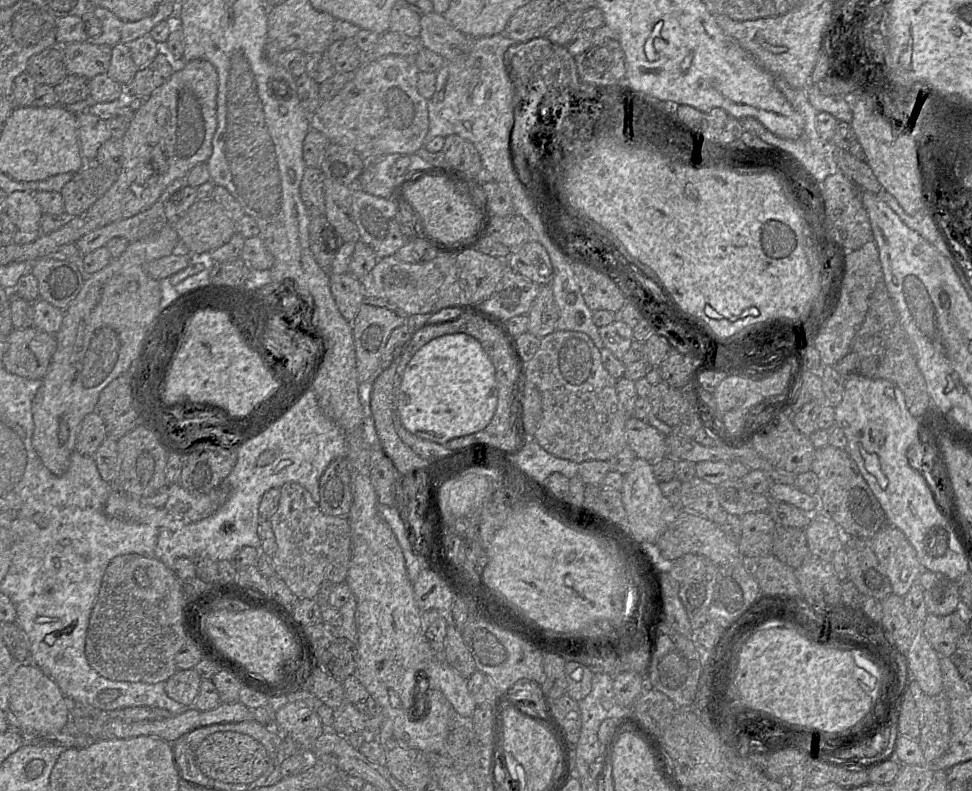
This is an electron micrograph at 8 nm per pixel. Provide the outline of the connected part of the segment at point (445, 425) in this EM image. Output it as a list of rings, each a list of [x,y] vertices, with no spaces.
[[[465,333],[436,337],[422,346],[406,365],[397,389],[402,425],[438,444],[485,429],[497,402],[494,365],[480,342]]]

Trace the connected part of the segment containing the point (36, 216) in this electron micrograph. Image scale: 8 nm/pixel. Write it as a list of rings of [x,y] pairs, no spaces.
[[[14,191],[7,195],[5,213],[17,230],[39,232],[43,212],[31,193]]]

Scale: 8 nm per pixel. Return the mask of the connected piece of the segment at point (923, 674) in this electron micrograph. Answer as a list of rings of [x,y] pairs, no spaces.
[[[923,627],[914,630],[911,645],[906,653],[906,657],[912,679],[917,681],[925,693],[928,695],[937,695],[943,691],[943,676],[940,668],[940,656],[926,638]]]

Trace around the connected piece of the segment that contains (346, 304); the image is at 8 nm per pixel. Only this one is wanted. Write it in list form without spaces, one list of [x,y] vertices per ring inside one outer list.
[[[329,273],[329,283],[340,313],[348,322],[352,322],[365,298],[361,281],[349,273]]]

